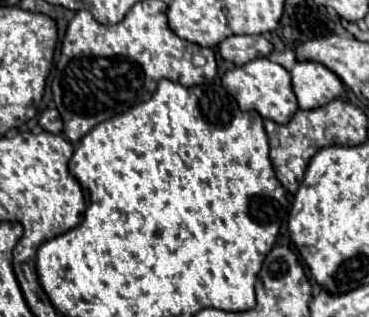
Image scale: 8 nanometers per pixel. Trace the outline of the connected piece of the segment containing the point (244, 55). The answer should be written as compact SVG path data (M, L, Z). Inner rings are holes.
M230 35L218 45L218 51L226 61L234 65L246 65L252 59L268 57L272 43L264 35Z

